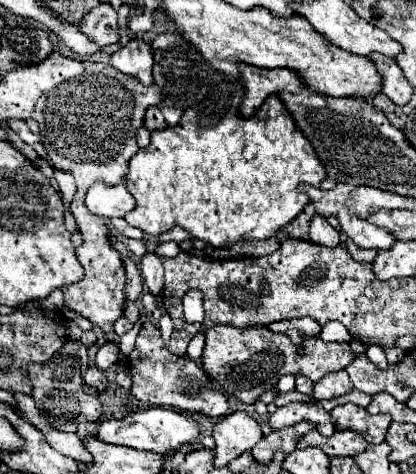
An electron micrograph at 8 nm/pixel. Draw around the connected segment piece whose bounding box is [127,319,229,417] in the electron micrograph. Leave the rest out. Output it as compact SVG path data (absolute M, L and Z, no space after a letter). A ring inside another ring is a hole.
M149 319L141 321L141 331L137 335L135 347L127 359L127 367L131 367L131 395L139 399L145 407L167 407L179 413L203 413L211 417L227 415L229 401L223 393L215 391L211 379L205 371L189 357L171 355L161 339L161 331Z

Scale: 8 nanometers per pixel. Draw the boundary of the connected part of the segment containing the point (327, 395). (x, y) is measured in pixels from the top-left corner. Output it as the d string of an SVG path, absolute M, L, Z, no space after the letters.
M335 371L335 373L325 375L317 383L313 383L311 397L315 401L323 401L323 399L333 399L333 397L345 395L351 389L353 389L353 385L351 385L351 379L349 379L347 371Z

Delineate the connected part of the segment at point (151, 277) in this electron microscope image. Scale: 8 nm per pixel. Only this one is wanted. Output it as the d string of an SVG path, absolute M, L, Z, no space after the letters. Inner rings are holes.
M149 251L141 259L141 275L153 295L159 295L163 291L163 265L159 255L155 255L153 251Z

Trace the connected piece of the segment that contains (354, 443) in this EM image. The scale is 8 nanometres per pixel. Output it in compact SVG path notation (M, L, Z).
M309 431L305 437L299 439L297 449L317 447L325 451L329 457L355 457L355 453L361 453L367 449L367 441L353 431L335 431L331 437L323 437L319 431Z

